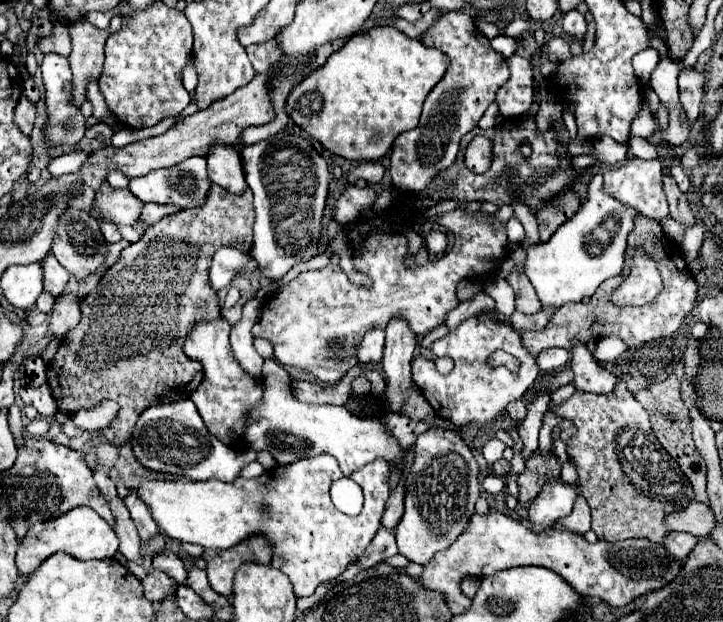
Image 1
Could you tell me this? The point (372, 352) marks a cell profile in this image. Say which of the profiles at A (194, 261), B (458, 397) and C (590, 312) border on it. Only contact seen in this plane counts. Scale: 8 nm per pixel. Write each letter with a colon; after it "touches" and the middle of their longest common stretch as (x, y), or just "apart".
A: apart
B: apart
C: apart

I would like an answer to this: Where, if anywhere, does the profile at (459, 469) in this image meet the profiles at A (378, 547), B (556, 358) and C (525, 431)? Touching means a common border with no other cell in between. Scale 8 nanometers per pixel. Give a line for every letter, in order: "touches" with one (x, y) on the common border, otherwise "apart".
A: touches (395, 541)
B: apart
C: apart

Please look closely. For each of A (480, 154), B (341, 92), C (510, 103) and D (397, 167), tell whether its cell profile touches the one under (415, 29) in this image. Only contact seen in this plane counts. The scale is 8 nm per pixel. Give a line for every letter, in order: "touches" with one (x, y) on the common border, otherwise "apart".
A: apart
B: touches (404, 33)
C: apart
D: touches (432, 24)

